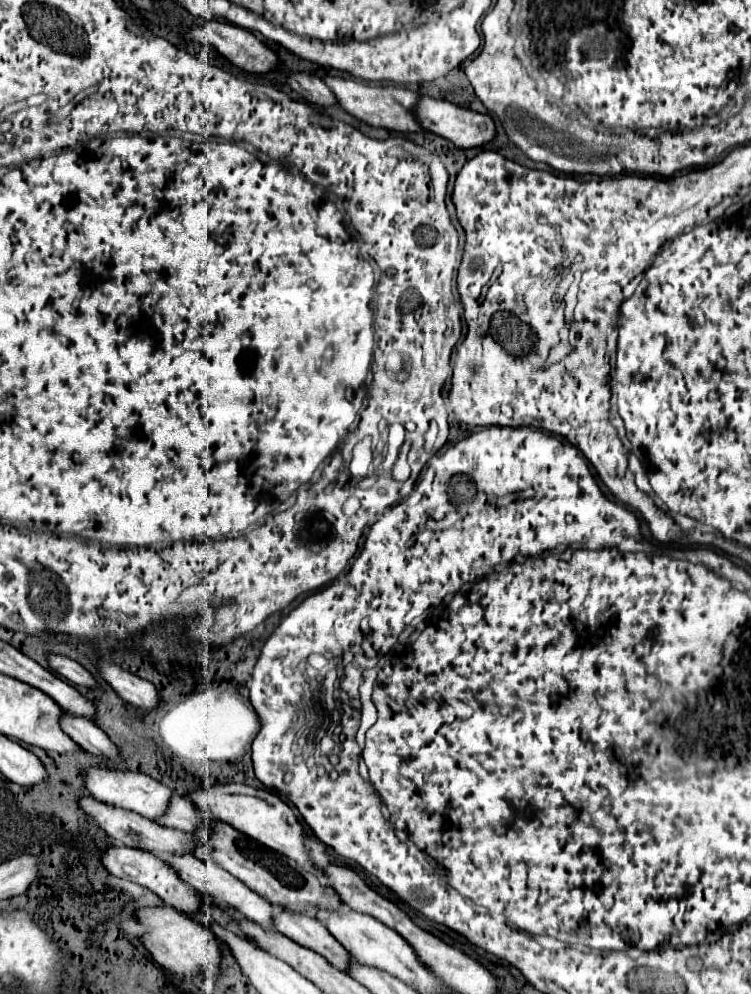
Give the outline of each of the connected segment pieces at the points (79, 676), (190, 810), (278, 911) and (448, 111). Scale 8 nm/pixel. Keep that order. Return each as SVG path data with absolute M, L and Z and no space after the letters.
M50 653L50 655L46 655L46 659L48 659L48 665L54 673L72 681L74 685L84 685L84 687L94 687L96 685L92 675L78 661L68 659L66 655L58 655L58 653Z
M174 793L168 807L170 809L160 819L154 819L154 823L164 825L164 827L174 827L186 833L196 831L196 823L202 825L202 815L194 807L194 803L190 803L190 799L184 799L182 795Z
M278 905L272 907L274 907L274 929L294 939L296 943L320 953L340 971L346 969L346 955L348 955L346 949L326 931L322 923L318 923L312 917L300 915L298 911L286 911L284 907Z
M422 97L420 103L416 105L416 119L422 123L426 131L432 131L448 141L452 141L460 149L470 149L470 147L482 147L484 143L490 143L496 137L496 125L490 115L482 115L470 109L462 109L450 101L440 101L432 97Z

